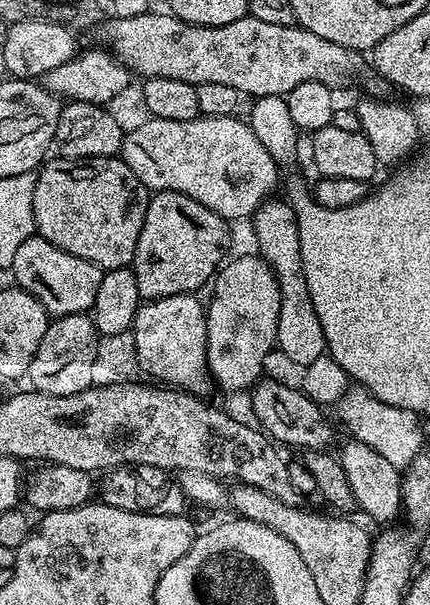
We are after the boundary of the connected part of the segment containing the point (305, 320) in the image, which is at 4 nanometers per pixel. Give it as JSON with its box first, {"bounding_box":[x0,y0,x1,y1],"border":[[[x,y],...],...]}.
{"bounding_box":[254,200,327,367],"border":[[[285,200],[265,201],[254,212],[254,241],[258,244],[257,252],[269,263],[278,280],[282,292],[280,299],[280,319],[278,320],[277,352],[282,352],[292,364],[305,367],[327,352],[324,339],[324,327],[316,319],[316,307],[312,307],[312,295],[304,279],[304,267],[300,259],[300,231],[298,215],[293,213]]]}

